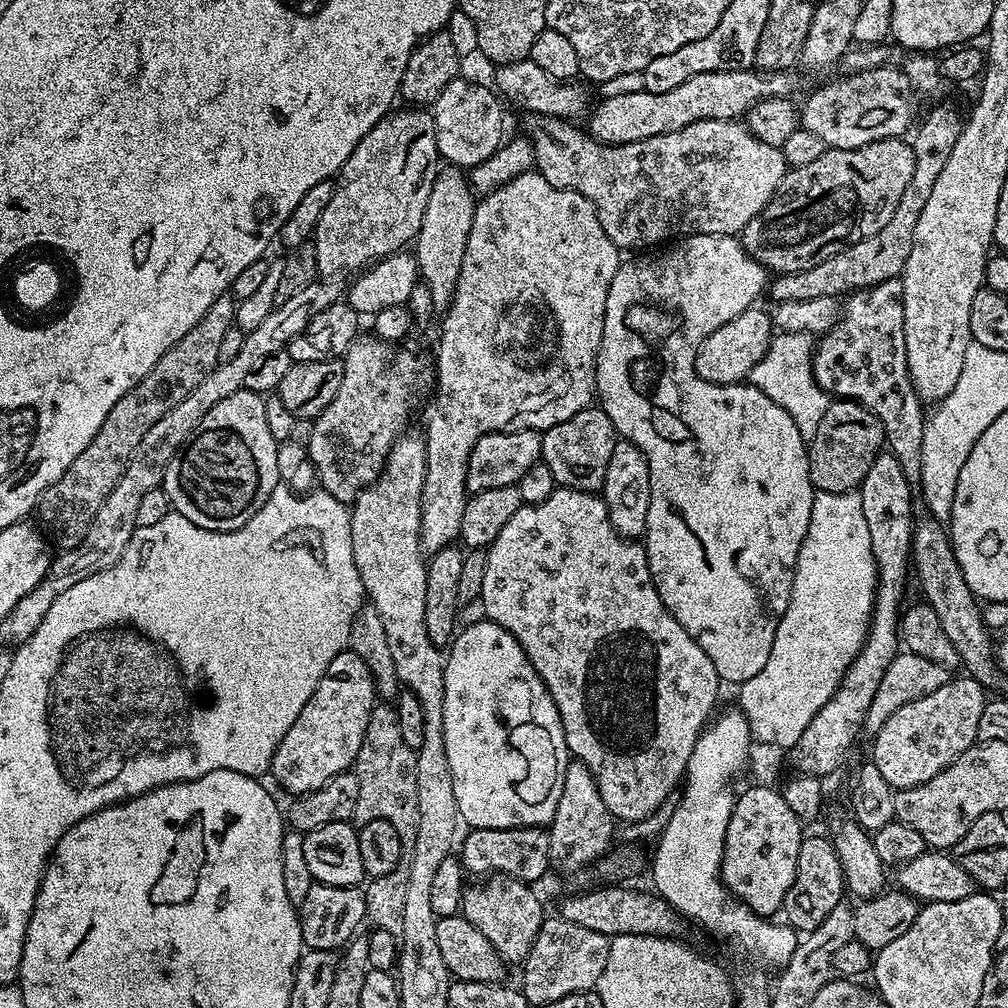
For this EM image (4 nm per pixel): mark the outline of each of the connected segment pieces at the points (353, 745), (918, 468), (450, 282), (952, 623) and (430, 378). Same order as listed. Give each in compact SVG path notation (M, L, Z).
M345 650L326 666L326 674L318 682L316 692L310 694L310 702L302 706L302 714L294 718L294 726L286 730L284 740L274 752L271 771L284 788L303 794L321 788L333 774L349 771L356 763L356 749L362 746L364 725L370 722L374 707L376 683L370 670L358 654Z
M903 279L887 280L863 292L851 293L843 301L840 319L828 332L819 337L815 352L812 353L812 369L820 389L836 398L854 400L868 408L879 418L884 427L887 451L893 452L906 474L906 482L913 490L922 482L922 442L926 423L925 405L914 390L906 360L906 330L904 329Z
M444 166L437 171L430 198L426 201L426 214L422 214L422 226L414 241L418 276L430 288L437 310L447 310L452 305L458 274L462 270L462 258L466 254L466 238L470 238L470 226L474 222L477 203L465 169Z
M931 514L917 519L912 526L912 564L914 578L920 582L924 591L923 599L932 607L934 614L942 621L946 635L954 644L960 655L963 671L992 690L1003 682L1005 673L1002 671L997 653L994 651L994 640L990 637L990 629L984 624L981 612L981 601L966 586L966 578L962 578L962 566L958 566L958 558L954 558L952 538L949 529Z
M361 334L354 343L344 351L342 357L342 386L338 394L322 414L312 421L312 433L306 445L308 459L316 468L316 479L319 487L338 498L346 506L351 505L357 494L369 488L380 476L388 451L392 445L405 435L408 419L412 411L424 400L424 395L433 391L436 383L436 370L431 359L419 356L416 352L399 352L395 343L381 340L375 334Z

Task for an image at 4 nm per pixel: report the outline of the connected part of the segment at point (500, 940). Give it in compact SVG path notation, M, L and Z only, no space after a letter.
M488 878L476 885L465 887L462 914L509 965L519 965L530 954L534 940L542 922L546 919L546 911L540 905L531 883L511 878Z

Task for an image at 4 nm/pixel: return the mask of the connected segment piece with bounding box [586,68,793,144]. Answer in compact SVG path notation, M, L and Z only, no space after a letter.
M752 68L742 70L714 70L706 74L694 74L694 78L686 78L686 82L674 86L674 90L666 90L666 94L650 94L649 92L635 92L634 94L614 94L603 97L596 109L591 109L587 117L586 131L599 144L629 144L642 142L642 138L658 138L658 134L674 134L674 130L682 130L682 126L690 126L699 120L735 120L747 117L749 110L758 102L766 98L779 96L791 97L792 75L787 72L765 72L761 74Z

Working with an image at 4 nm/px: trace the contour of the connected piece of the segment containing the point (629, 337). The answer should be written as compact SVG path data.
M698 234L697 236L686 236L677 239L671 245L669 252L660 252L657 256L648 256L652 254L644 254L641 260L625 259L621 263L620 268L614 274L614 282L610 282L610 294L606 294L606 314L604 315L604 329L602 330L602 342L598 350L598 358L596 359L596 396L598 397L599 407L604 409L604 413L610 418L610 422L614 422L617 433L623 439L634 442L642 450L642 454L646 454L646 462L650 466L650 514L646 514L646 530L642 537L644 553L648 556L648 565L652 571L652 581L658 590L658 594L662 598L662 602L666 606L666 610L670 610L679 624L684 627L686 634L690 634L698 642L698 646L702 646L702 650L706 650L706 658L710 658L710 662L714 662L714 670L718 670L721 681L728 680L733 686L745 684L750 678L754 678L754 674L758 674L762 670L762 666L766 666L766 658L770 658L770 650L774 646L774 634L778 630L778 622L782 618L782 614L788 609L788 600L792 596L792 579L794 578L794 570L798 562L798 554L802 542L808 533L810 526L810 510L812 503L816 497L816 492L812 486L812 480L808 477L810 474L810 466L808 465L808 445L806 437L800 431L800 427L794 422L794 418L790 418L790 414L786 414L786 410L782 410L782 406L778 406L778 402L770 402L770 398L766 398L766 394L762 394L762 390L758 390L753 384L741 382L738 384L715 384L714 382L706 382L696 373L696 355L702 346L702 342L706 342L706 338L710 338L710 334L714 334L714 330L718 330L718 326L722 326L726 322L730 322L734 318L738 318L738 314L742 314L745 310L753 307L757 303L756 300L765 291L766 285L769 283L769 273L764 269L757 260L752 260L748 256L748 252L740 243L736 236L719 236L718 234Z

